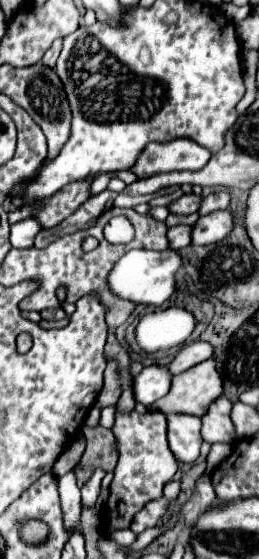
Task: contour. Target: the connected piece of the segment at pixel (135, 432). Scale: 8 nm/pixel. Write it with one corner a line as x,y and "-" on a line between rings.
133,412
133,414
117,414
113,432
117,436
119,448
119,464
115,468
115,478
111,482
111,496
107,502
107,532
111,528
127,528
135,512
143,508
143,504
157,500
163,496
163,486
177,472
177,458
169,450
167,444
167,418
161,412

